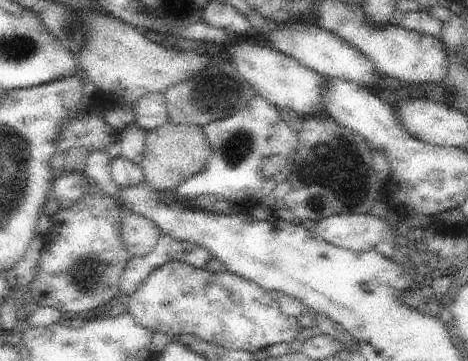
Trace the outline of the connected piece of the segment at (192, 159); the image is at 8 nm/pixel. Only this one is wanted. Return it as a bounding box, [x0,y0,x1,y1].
[139,119,212,192]

